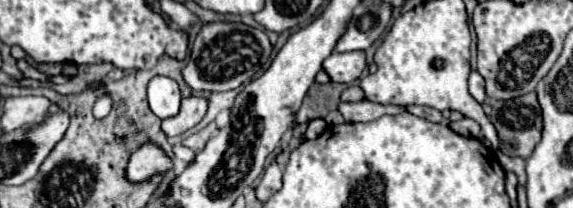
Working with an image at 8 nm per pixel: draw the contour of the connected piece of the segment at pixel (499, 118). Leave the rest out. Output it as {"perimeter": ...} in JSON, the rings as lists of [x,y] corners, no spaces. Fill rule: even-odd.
{"perimeter":[[[529,92],[515,100],[495,100],[491,108],[489,120],[497,130],[501,152],[521,158],[531,156],[543,130],[537,94]]]}

